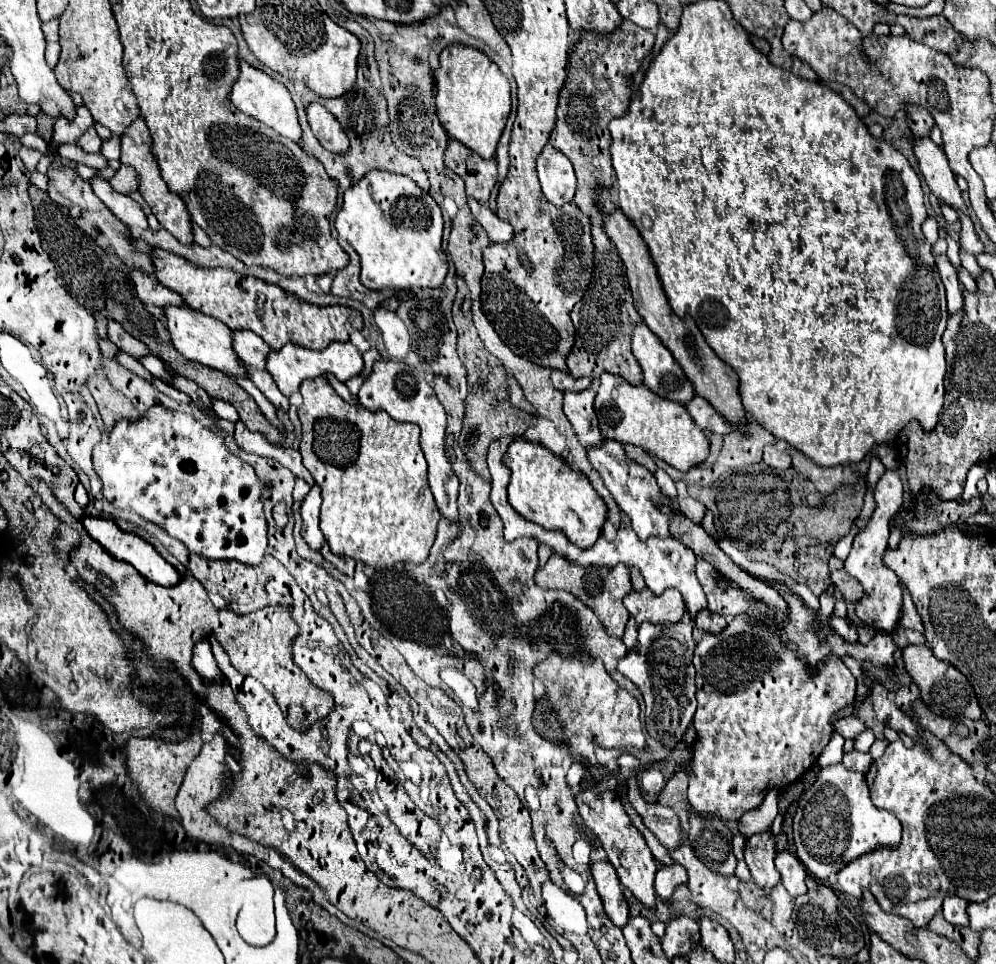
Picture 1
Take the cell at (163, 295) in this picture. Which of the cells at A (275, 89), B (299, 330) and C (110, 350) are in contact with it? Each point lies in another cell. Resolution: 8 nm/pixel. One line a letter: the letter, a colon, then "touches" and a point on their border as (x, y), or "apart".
A: apart
B: touches (170, 289)
C: apart

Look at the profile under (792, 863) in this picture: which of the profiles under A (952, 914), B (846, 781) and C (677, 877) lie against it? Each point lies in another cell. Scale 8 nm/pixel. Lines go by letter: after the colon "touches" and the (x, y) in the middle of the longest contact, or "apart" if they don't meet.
A: apart
B: touches (802, 862)
C: apart

